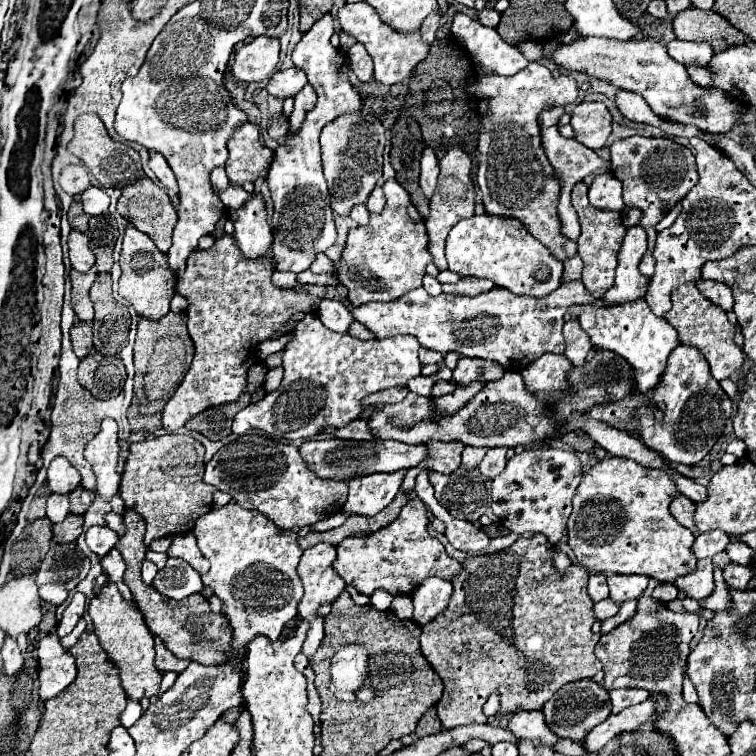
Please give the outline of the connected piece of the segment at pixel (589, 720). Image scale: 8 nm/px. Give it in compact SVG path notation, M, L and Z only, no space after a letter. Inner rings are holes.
M582 679L582 681L574 681L574 683L564 685L542 707L544 721L546 721L548 729L560 739L574 739L574 741L580 741L582 737L586 737L586 733L594 725L602 723L610 715L610 711L612 711L612 705L610 705L608 691L604 687L600 687L598 683L594 683L592 679Z

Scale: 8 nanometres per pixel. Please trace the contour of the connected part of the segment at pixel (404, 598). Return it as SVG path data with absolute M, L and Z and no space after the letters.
M396 595L390 609L392 609L400 619L410 619L410 617L406 617L406 615L412 615L412 601L410 601L408 595Z

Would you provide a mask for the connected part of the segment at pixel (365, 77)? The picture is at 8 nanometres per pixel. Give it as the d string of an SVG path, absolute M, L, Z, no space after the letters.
M356 43L356 45L350 47L348 59L350 59L350 68L358 69L358 79L360 81L370 81L372 79L372 61L370 61L370 55L366 53L362 43Z

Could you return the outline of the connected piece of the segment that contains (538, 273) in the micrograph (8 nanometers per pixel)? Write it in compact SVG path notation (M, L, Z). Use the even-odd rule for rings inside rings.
M474 215L458 221L446 239L448 269L460 277L492 279L496 285L510 289L516 295L544 297L560 287L562 261L558 261L548 247L536 241L524 225L506 217Z

